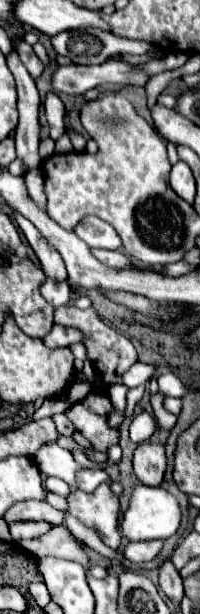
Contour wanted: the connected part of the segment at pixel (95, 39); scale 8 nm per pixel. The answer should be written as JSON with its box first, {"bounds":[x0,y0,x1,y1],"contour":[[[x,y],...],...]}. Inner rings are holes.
{"bounds":[50,27,154,65],"contour":[[[80,27],[80,29],[62,31],[50,37],[50,43],[58,55],[68,57],[72,63],[86,63],[86,65],[102,63],[114,53],[144,55],[154,49],[154,45],[150,43],[122,39],[98,27]]]}

